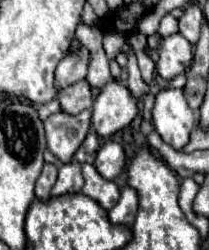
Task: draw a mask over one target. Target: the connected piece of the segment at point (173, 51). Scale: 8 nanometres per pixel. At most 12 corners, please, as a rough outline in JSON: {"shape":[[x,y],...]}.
{"shape":[[170,35],[158,49],[156,73],[170,81],[192,63],[192,45]]}

